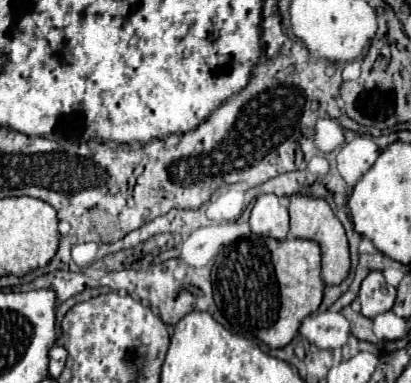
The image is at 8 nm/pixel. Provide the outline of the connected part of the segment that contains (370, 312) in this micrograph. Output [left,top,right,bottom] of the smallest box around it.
[358,271,394,319]

